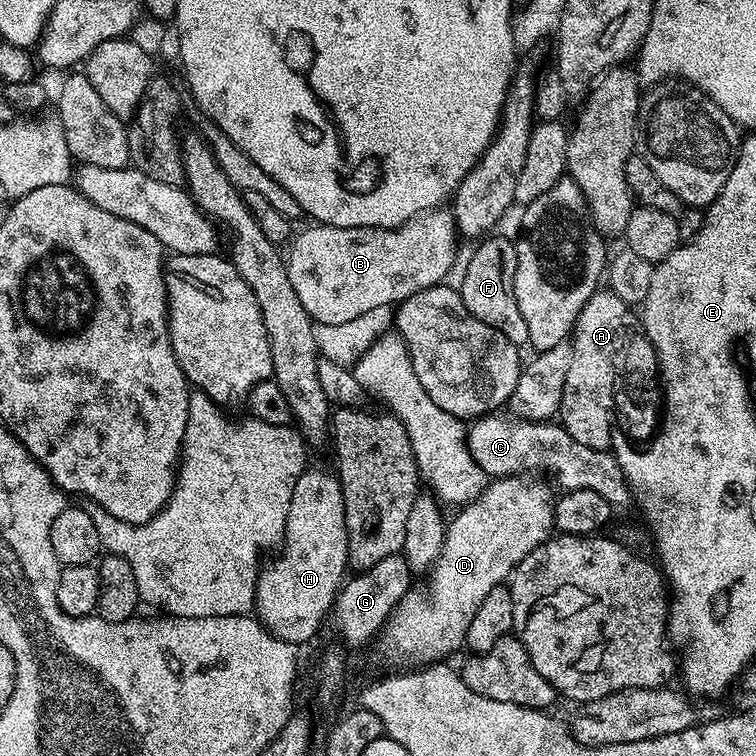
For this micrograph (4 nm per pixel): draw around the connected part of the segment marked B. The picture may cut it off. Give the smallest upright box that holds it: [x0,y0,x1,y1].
[286,209,456,325]

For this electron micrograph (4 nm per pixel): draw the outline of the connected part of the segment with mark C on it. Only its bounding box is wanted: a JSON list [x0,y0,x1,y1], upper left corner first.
[467,414,630,506]

